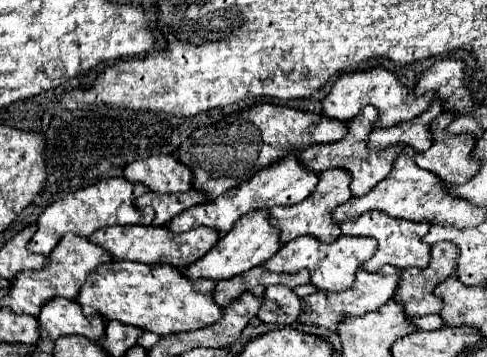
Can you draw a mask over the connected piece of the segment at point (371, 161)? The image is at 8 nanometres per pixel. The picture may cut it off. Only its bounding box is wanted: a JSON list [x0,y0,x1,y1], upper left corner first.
[301,106,405,196]

